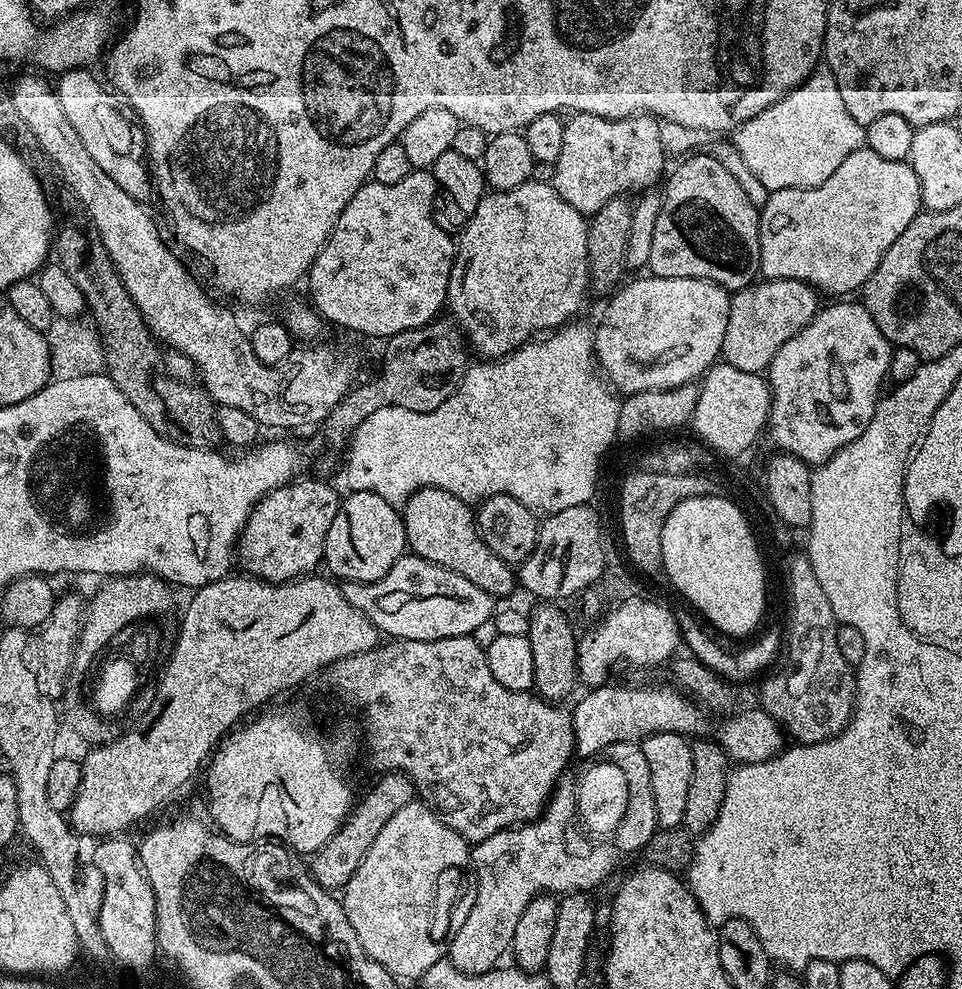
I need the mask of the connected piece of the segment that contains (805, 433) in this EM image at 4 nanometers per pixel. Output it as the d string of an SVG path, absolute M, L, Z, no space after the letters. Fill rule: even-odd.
M832 302L829 303L832 304L829 308L827 306L821 307L817 311L816 317L802 330L798 330L798 334L794 334L794 338L790 338L790 342L786 342L786 346L782 346L782 350L778 350L778 354L774 354L770 366L766 369L768 389L772 392L772 405L768 411L768 423L766 425L766 440L768 436L768 440L773 444L773 449L776 452L794 454L794 458L806 462L809 466L825 464L831 456L838 454L838 450L842 450L842 446L854 442L854 438L858 438L858 434L862 434L862 430L866 430L866 426L870 426L870 418L874 418L874 410L882 396L880 387L886 384L888 367L892 357L893 345L888 343L882 330L878 330L874 318L870 318L870 310L866 310L866 306L862 302L844 303L848 302Z

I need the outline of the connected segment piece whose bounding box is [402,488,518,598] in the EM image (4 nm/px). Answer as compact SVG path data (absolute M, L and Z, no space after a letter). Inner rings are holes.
M420 488L408 497L402 506L404 518L404 539L411 555L421 556L443 568L470 578L474 586L486 590L493 598L508 596L517 591L518 576L513 565L507 564L480 537L476 518L469 501L459 500L454 494L437 488ZM469 508L469 509L468 509Z

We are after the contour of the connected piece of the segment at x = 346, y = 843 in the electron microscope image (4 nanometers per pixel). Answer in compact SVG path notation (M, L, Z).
M385 772L379 777L381 780L365 794L364 797L355 801L354 807L349 812L348 817L344 819L344 825L340 827L332 836L332 841L328 844L326 850L321 850L311 857L312 868L310 864L310 872L313 877L319 876L340 876L339 878L347 878L354 874L354 870L358 870L358 862L366 854L366 850L370 850L370 846L374 846L374 838L378 838L378 830L382 830L382 826L386 826L386 822L390 822L390 818L394 818L394 814L398 814L398 810L402 810L402 806L413 803L416 796L416 787L412 785L412 780L403 772Z

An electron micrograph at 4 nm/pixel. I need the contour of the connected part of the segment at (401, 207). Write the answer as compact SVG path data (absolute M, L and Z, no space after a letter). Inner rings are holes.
M414 170L402 178L402 182L394 182L394 186L375 182L362 185L358 194L346 202L346 210L342 210L330 238L308 270L306 285L312 295L311 307L327 323L329 320L340 328L381 338L420 328L437 319L448 298L448 283L458 244L450 233L438 226L434 215L435 203L436 179L428 170Z

